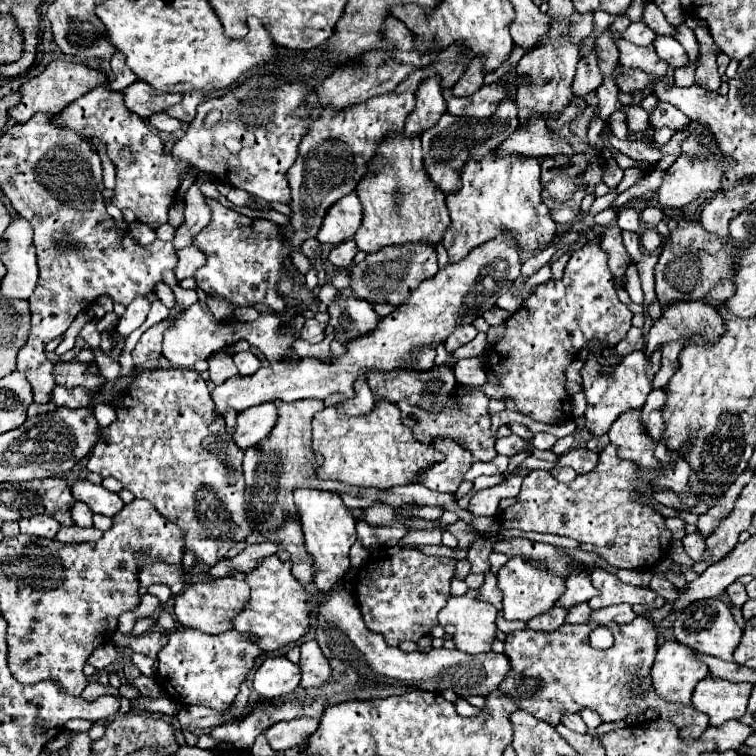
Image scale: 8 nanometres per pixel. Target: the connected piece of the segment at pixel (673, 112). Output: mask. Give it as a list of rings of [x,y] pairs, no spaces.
[[[659,103],[657,109],[651,113],[649,117],[651,127],[659,129],[659,127],[671,127],[671,129],[683,129],[689,123],[689,117],[683,115],[679,109],[675,109],[671,103]]]

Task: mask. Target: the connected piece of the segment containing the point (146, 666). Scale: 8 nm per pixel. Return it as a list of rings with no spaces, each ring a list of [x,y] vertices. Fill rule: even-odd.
[[[133,653],[131,656],[131,661],[138,667],[143,675],[152,677],[153,674],[156,674],[158,663],[157,659],[152,659],[139,653]]]

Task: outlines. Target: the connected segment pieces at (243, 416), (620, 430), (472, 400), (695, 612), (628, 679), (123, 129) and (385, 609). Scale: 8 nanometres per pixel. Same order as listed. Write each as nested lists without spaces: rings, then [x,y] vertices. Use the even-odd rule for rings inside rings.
[[[257,405],[237,415],[233,441],[241,451],[257,445],[275,425],[275,405]]]
[[[641,411],[635,413],[623,413],[619,421],[615,421],[609,429],[609,441],[617,447],[617,455],[621,459],[633,461],[639,465],[639,471],[643,469],[657,469],[659,461],[653,457],[653,449],[657,441],[653,441],[639,419]]]
[[[473,391],[471,397],[459,397],[459,393],[453,393],[447,401],[447,409],[443,413],[421,413],[421,409],[415,409],[407,405],[407,401],[399,401],[401,421],[413,431],[413,437],[421,441],[423,445],[433,445],[433,441],[439,439],[451,439],[459,443],[461,447],[469,449],[477,461],[493,461],[497,452],[495,440],[491,436],[491,419],[488,415],[489,399],[480,391]]]
[[[707,599],[707,601],[699,601],[697,609],[687,607],[685,611],[681,611],[675,617],[675,621],[673,621],[673,637],[681,645],[687,645],[687,647],[691,647],[697,653],[713,655],[713,657],[719,657],[723,661],[735,661],[733,659],[733,651],[739,645],[741,629],[737,627],[737,623],[733,619],[731,609],[723,601]]]
[[[635,617],[627,625],[609,623],[607,625],[615,635],[615,645],[611,649],[593,649],[587,641],[587,625],[561,625],[555,633],[535,633],[535,631],[513,631],[505,639],[505,653],[511,663],[511,673],[499,685],[501,691],[513,693],[521,677],[539,677],[545,681],[545,687],[537,691],[531,699],[521,699],[521,709],[529,711],[533,717],[547,721],[549,725],[559,725],[563,713],[581,713],[583,709],[597,711],[603,721],[619,721],[631,713],[643,713],[655,709],[661,719],[673,721],[685,741],[695,741],[707,727],[709,717],[697,713],[693,707],[671,705],[661,697],[655,697],[651,687],[651,667],[657,653],[657,629],[645,617]],[[633,677],[639,677],[643,691],[649,693],[643,699],[631,697]]]
[[[93,89],[85,97],[73,101],[63,113],[55,117],[55,123],[65,125],[79,133],[81,137],[97,137],[107,145],[107,155],[115,163],[116,185],[113,205],[119,209],[131,209],[137,215],[137,221],[149,225],[153,231],[167,223],[167,211],[177,193],[177,187],[183,181],[183,175],[197,177],[199,171],[185,161],[173,161],[171,155],[165,153],[165,145],[157,133],[151,133],[145,119],[137,117],[123,105],[123,93],[115,93],[109,89]],[[121,149],[131,151],[131,159],[121,157]]]
[[[407,547],[397,555],[379,561],[379,573],[363,567],[355,585],[355,597],[367,629],[381,633],[387,645],[393,647],[401,641],[419,641],[429,635],[437,625],[437,613],[449,599],[453,569],[455,561],[447,557],[433,557]]]

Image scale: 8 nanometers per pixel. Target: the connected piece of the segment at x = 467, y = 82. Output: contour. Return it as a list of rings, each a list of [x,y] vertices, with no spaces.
[[[471,61],[467,67],[465,67],[465,73],[461,75],[461,79],[455,83],[453,87],[453,95],[455,97],[467,97],[467,95],[473,95],[475,91],[481,89],[483,85],[483,71],[479,67],[479,61]]]

